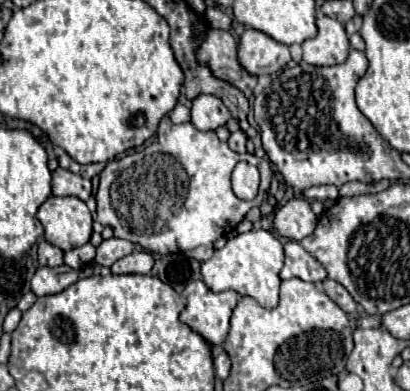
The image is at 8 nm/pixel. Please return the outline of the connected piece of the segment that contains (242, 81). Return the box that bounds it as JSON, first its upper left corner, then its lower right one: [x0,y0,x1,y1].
[197,29,257,97]

